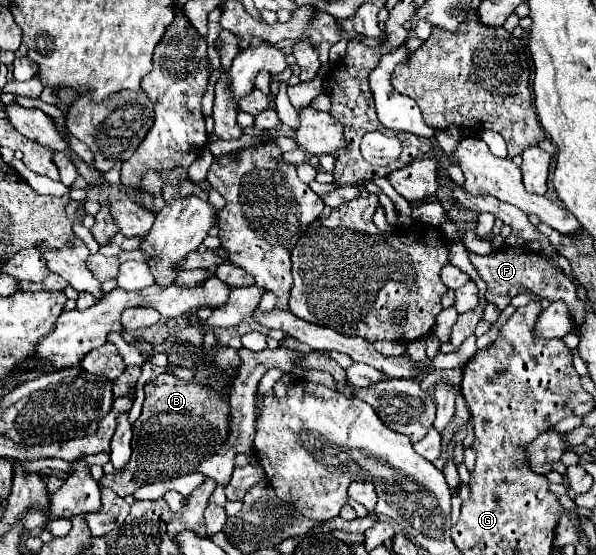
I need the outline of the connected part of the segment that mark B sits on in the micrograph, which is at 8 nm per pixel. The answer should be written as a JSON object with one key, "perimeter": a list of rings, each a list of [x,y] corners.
{"perimeter":[[[161,373],[155,381],[149,381],[145,385],[143,413],[133,425],[133,457],[129,461],[129,467],[123,471],[115,471],[113,475],[103,475],[99,479],[99,487],[109,487],[119,497],[127,497],[147,483],[169,481],[169,479],[193,473],[203,459],[217,453],[219,445],[227,439],[227,433],[229,433],[229,403],[227,401],[221,401],[219,395],[209,393],[207,389],[201,389],[201,385],[193,385],[193,379],[181,381],[169,373]]]}

